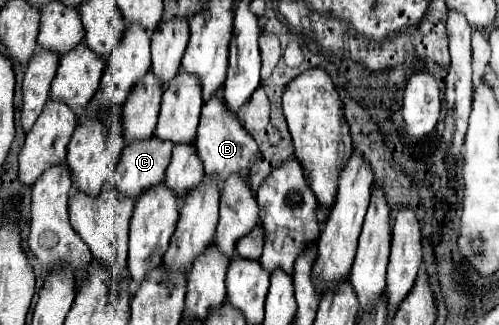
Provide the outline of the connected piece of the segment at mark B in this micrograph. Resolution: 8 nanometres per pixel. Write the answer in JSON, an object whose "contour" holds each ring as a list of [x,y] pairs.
{"contour":[[[217,93],[209,101],[205,101],[205,105],[201,109],[201,121],[199,121],[199,127],[197,127],[195,145],[197,145],[199,157],[203,159],[205,173],[217,175],[221,181],[225,181],[231,173],[249,171],[251,169],[251,157],[257,155],[255,139],[245,131],[239,117],[229,111],[221,93]]]}

